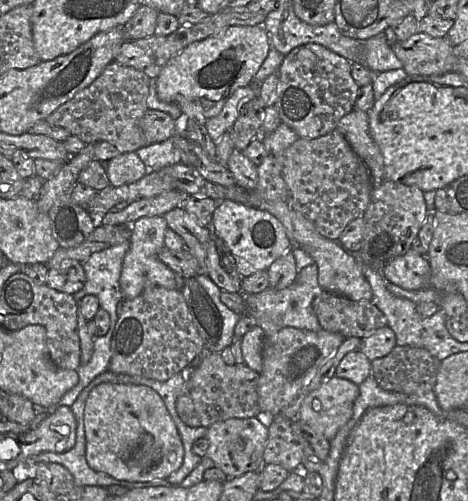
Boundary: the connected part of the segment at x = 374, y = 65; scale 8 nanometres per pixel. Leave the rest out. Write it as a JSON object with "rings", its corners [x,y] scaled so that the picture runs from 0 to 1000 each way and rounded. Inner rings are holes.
{"rings":[[[821,66],[776,82],[780,134],[799,146],[861,138],[861,128],[840,104]]]}

